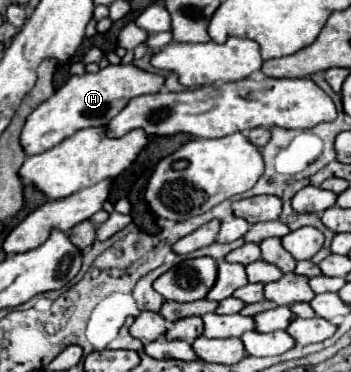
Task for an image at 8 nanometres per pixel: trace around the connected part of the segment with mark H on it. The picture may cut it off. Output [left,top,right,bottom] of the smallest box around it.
[21,64,163,156]

